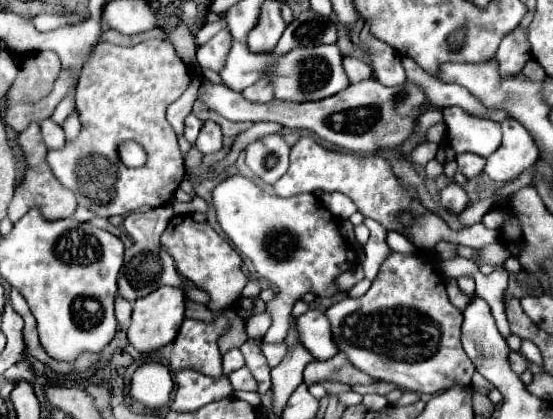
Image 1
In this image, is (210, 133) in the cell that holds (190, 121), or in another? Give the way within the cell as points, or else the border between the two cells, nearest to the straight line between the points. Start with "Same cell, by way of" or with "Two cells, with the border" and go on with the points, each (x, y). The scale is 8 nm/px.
Two cells, with the border (195, 145), (197, 138), (199, 137), (201, 128), (203, 128), (204, 126), (204, 121)

